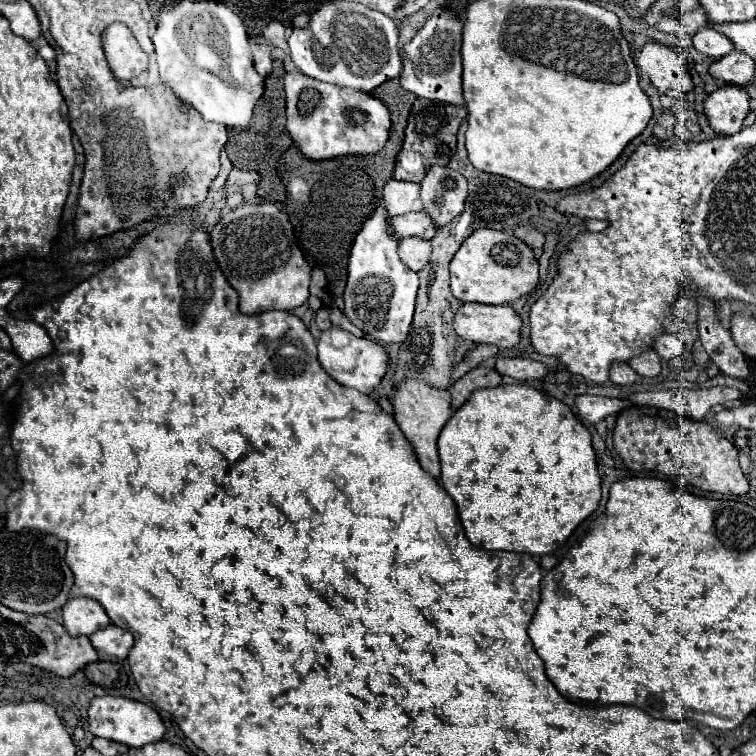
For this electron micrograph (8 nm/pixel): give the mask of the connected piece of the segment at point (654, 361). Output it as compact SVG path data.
M649 350L649 352L629 360L629 366L641 376L657 376L661 372L661 358L655 350Z

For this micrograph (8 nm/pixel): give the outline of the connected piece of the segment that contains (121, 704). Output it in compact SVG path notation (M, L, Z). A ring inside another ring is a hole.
M97 696L97 698L93 698L91 706L89 706L87 720L89 720L89 730L93 736L121 742L131 748L157 742L165 734L165 724L163 724L161 716L151 706L137 702L137 700L123 698L123 696Z

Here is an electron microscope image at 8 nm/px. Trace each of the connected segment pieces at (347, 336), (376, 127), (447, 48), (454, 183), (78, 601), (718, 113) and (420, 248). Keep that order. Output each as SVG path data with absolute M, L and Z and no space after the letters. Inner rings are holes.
M331 326L329 330L321 332L317 350L319 350L321 366L333 380L337 380L339 384L343 384L347 388L355 388L367 396L379 388L379 384L383 382L383 378L387 374L389 354L385 352L385 348L379 342L367 340L367 338L357 338L351 332L341 330L337 326Z
M287 72L285 76L285 94L287 94L287 130L297 142L299 150L311 158L311 160L325 160L325 158L337 158L337 156L347 156L347 154L375 154L379 152L389 136L389 110L383 106L381 100L373 98L371 94L353 90L353 88L343 88L335 84L327 84L321 80L315 80L311 76L299 74L299 72ZM305 88L315 88L321 92L321 100L315 106L315 110L307 116L301 118L297 104L299 96ZM349 110L361 110L367 114L367 122L363 126L355 126L349 118Z
M435 8L425 26L415 34L415 38L405 46L401 86L419 98L429 98L435 102L447 102L453 106L465 106L461 88L461 20L445 8Z
M431 166L421 182L423 210L431 216L437 228L449 224L461 214L465 196L467 180L451 168Z
M71 598L63 608L63 624L71 636L91 636L111 624L103 606L91 598Z
M725 84L725 86L717 88L711 96L705 98L705 114L709 118L709 126L715 132L731 136L731 134L735 134L735 132L739 132L743 128L743 120L749 114L749 94L741 86Z
M403 238L399 242L397 254L401 256L405 266L409 266L413 272L419 272L429 262L431 244L421 238Z

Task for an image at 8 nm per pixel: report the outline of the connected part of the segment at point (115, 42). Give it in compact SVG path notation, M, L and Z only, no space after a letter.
M111 24L105 28L103 48L117 80L129 82L147 70L149 58L125 24Z

